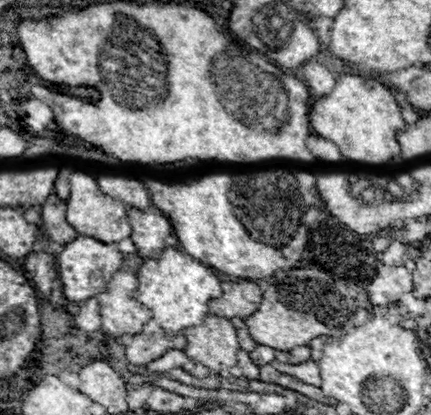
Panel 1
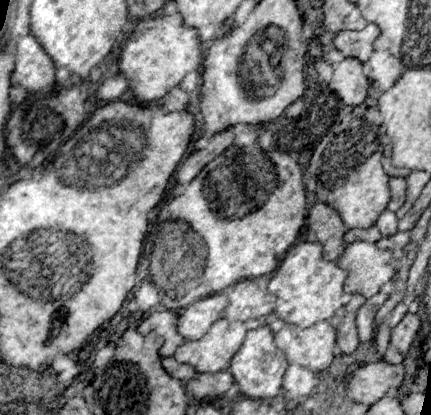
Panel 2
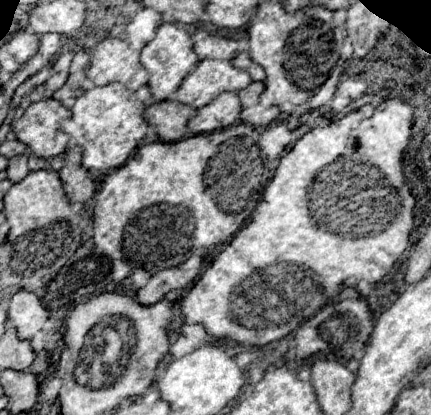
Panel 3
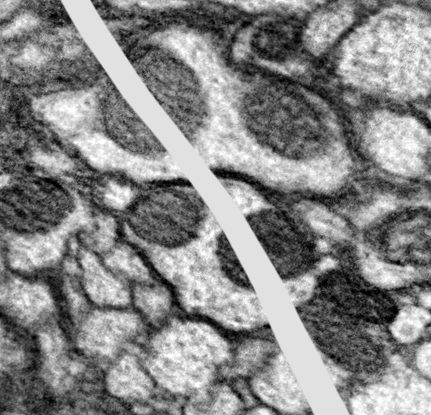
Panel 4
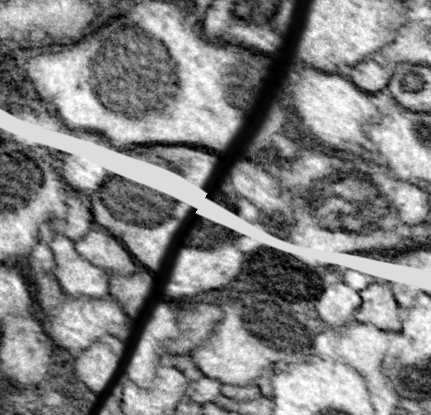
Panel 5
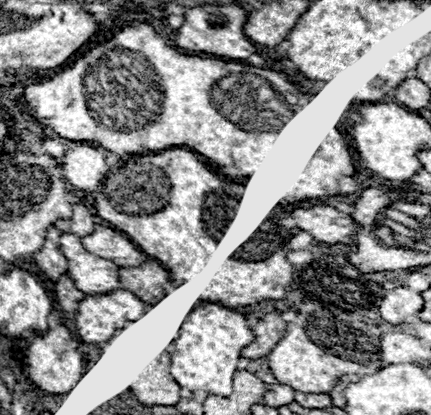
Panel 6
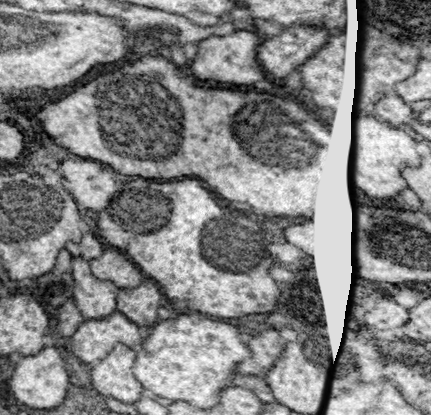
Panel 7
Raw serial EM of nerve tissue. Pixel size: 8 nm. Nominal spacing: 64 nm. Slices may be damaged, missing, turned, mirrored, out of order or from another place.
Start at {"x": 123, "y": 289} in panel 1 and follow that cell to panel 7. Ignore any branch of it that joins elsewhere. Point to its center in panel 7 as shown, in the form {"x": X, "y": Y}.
{"x": 113, "y": 376}

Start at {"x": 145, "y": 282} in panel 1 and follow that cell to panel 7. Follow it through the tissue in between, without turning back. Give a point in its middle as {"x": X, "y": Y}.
{"x": 182, "y": 361}

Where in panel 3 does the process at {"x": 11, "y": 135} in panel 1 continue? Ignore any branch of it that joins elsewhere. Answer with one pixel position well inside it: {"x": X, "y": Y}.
{"x": 366, "y": 21}

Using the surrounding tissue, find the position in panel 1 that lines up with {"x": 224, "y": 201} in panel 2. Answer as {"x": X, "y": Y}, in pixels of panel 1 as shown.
{"x": 241, "y": 190}

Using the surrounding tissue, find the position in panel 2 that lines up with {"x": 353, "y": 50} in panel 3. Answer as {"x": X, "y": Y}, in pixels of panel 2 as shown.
{"x": 85, "y": 406}

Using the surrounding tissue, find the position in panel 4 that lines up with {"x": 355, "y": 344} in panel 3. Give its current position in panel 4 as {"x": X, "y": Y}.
{"x": 279, "y": 21}

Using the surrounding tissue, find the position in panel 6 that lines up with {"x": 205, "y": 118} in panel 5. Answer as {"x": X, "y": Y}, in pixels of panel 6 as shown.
{"x": 185, "y": 119}

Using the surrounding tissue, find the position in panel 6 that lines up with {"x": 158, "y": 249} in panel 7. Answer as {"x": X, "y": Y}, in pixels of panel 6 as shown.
{"x": 157, "y": 230}

